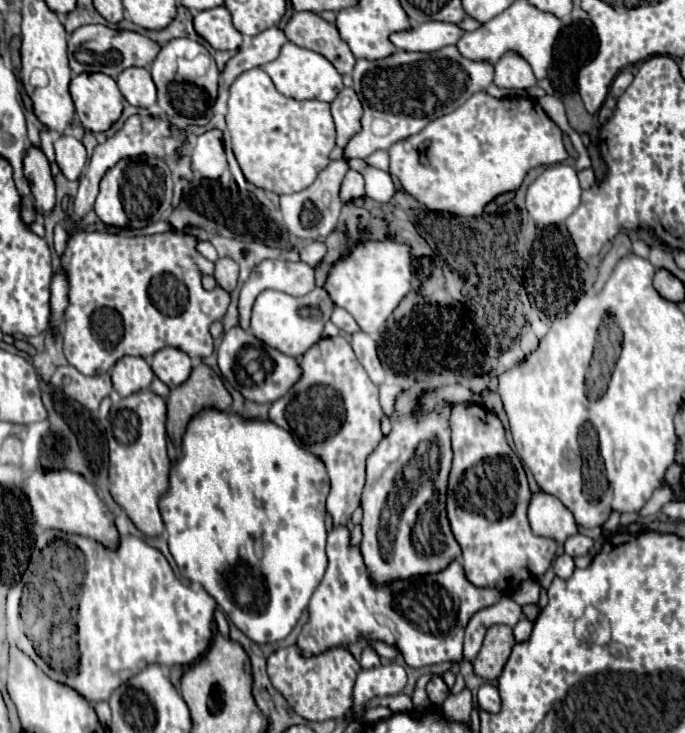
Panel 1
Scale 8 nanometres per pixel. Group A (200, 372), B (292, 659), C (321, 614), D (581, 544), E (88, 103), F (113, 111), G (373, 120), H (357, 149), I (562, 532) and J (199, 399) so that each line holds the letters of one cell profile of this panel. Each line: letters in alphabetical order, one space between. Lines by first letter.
A J
B
C
D
E F
G H
I

